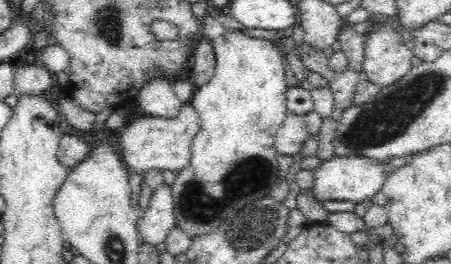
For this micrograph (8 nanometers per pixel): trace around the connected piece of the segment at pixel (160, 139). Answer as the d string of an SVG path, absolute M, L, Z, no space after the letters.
M189 102L172 118L145 116L118 131L120 154L130 171L144 174L149 169L177 173L184 169L192 157L192 143L200 133L200 116Z

